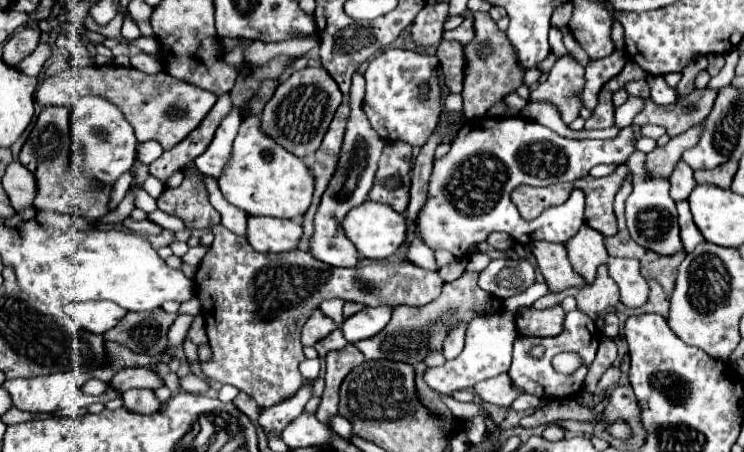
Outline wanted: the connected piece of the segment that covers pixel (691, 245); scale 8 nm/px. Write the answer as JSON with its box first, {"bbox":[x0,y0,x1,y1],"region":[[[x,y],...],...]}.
{"bbox":[678,202,704,252],"region":[[[678,202],[678,222],[680,222],[680,238],[682,238],[682,246],[686,252],[692,252],[696,248],[696,244],[700,244],[704,238],[700,234],[700,230],[696,228],[692,214],[690,214],[690,206],[688,202]]]}

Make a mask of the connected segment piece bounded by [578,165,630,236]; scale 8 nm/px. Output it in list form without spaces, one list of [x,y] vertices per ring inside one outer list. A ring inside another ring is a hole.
[[[622,165],[604,178],[586,176],[578,180],[578,184],[582,184],[582,192],[586,194],[586,224],[602,232],[604,236],[616,234],[616,216],[612,210],[612,202],[629,173],[630,169]]]

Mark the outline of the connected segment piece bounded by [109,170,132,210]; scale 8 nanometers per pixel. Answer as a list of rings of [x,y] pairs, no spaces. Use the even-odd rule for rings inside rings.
[[[130,170],[125,172],[114,184],[112,193],[110,195],[110,201],[109,201],[109,208],[111,210],[116,209],[118,204],[123,200],[125,197],[129,186],[132,181],[132,175],[130,173]]]

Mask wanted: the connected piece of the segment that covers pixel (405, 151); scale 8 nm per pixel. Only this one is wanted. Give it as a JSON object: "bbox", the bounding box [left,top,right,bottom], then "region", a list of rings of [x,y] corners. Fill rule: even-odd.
{"bbox":[370,142,412,212],"region":[[[388,142],[380,156],[370,200],[390,204],[396,212],[404,212],[410,200],[410,158],[412,146],[406,142]]]}

